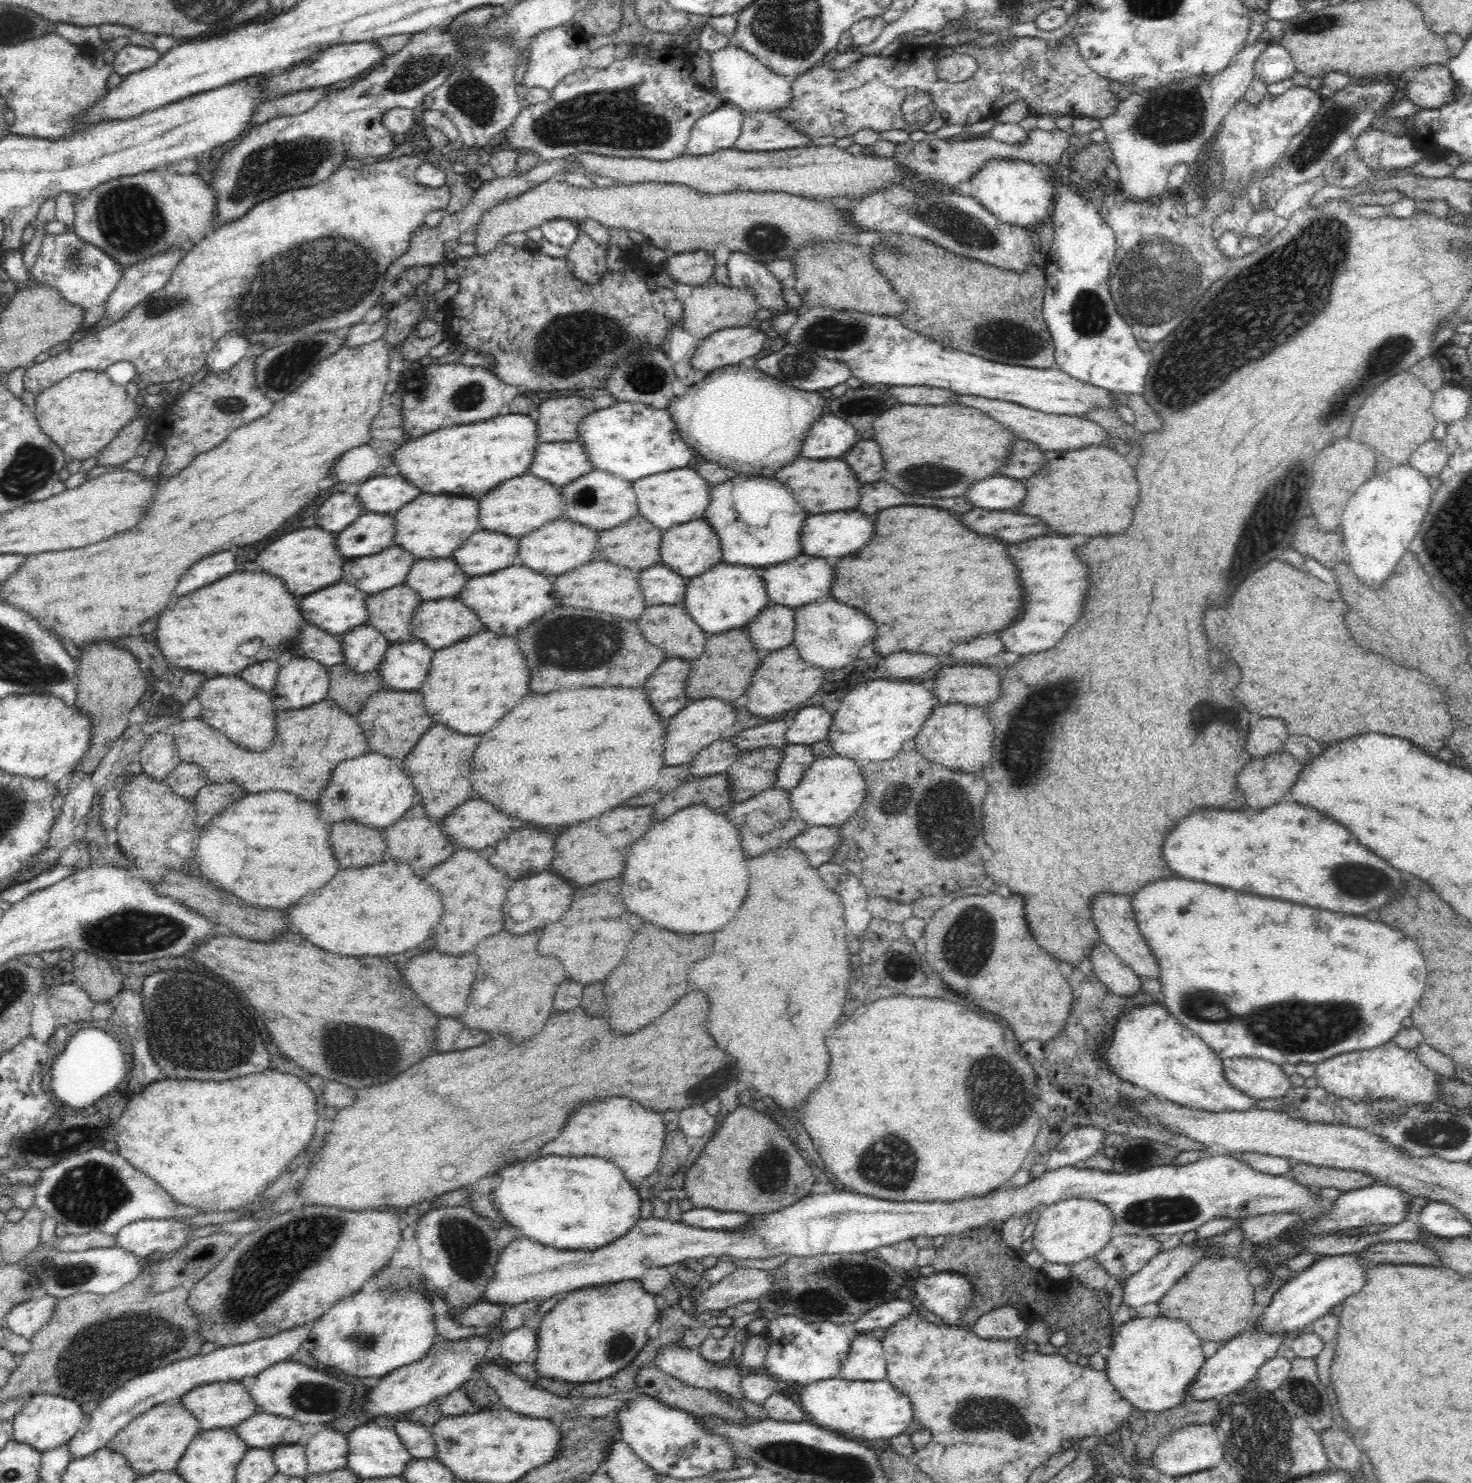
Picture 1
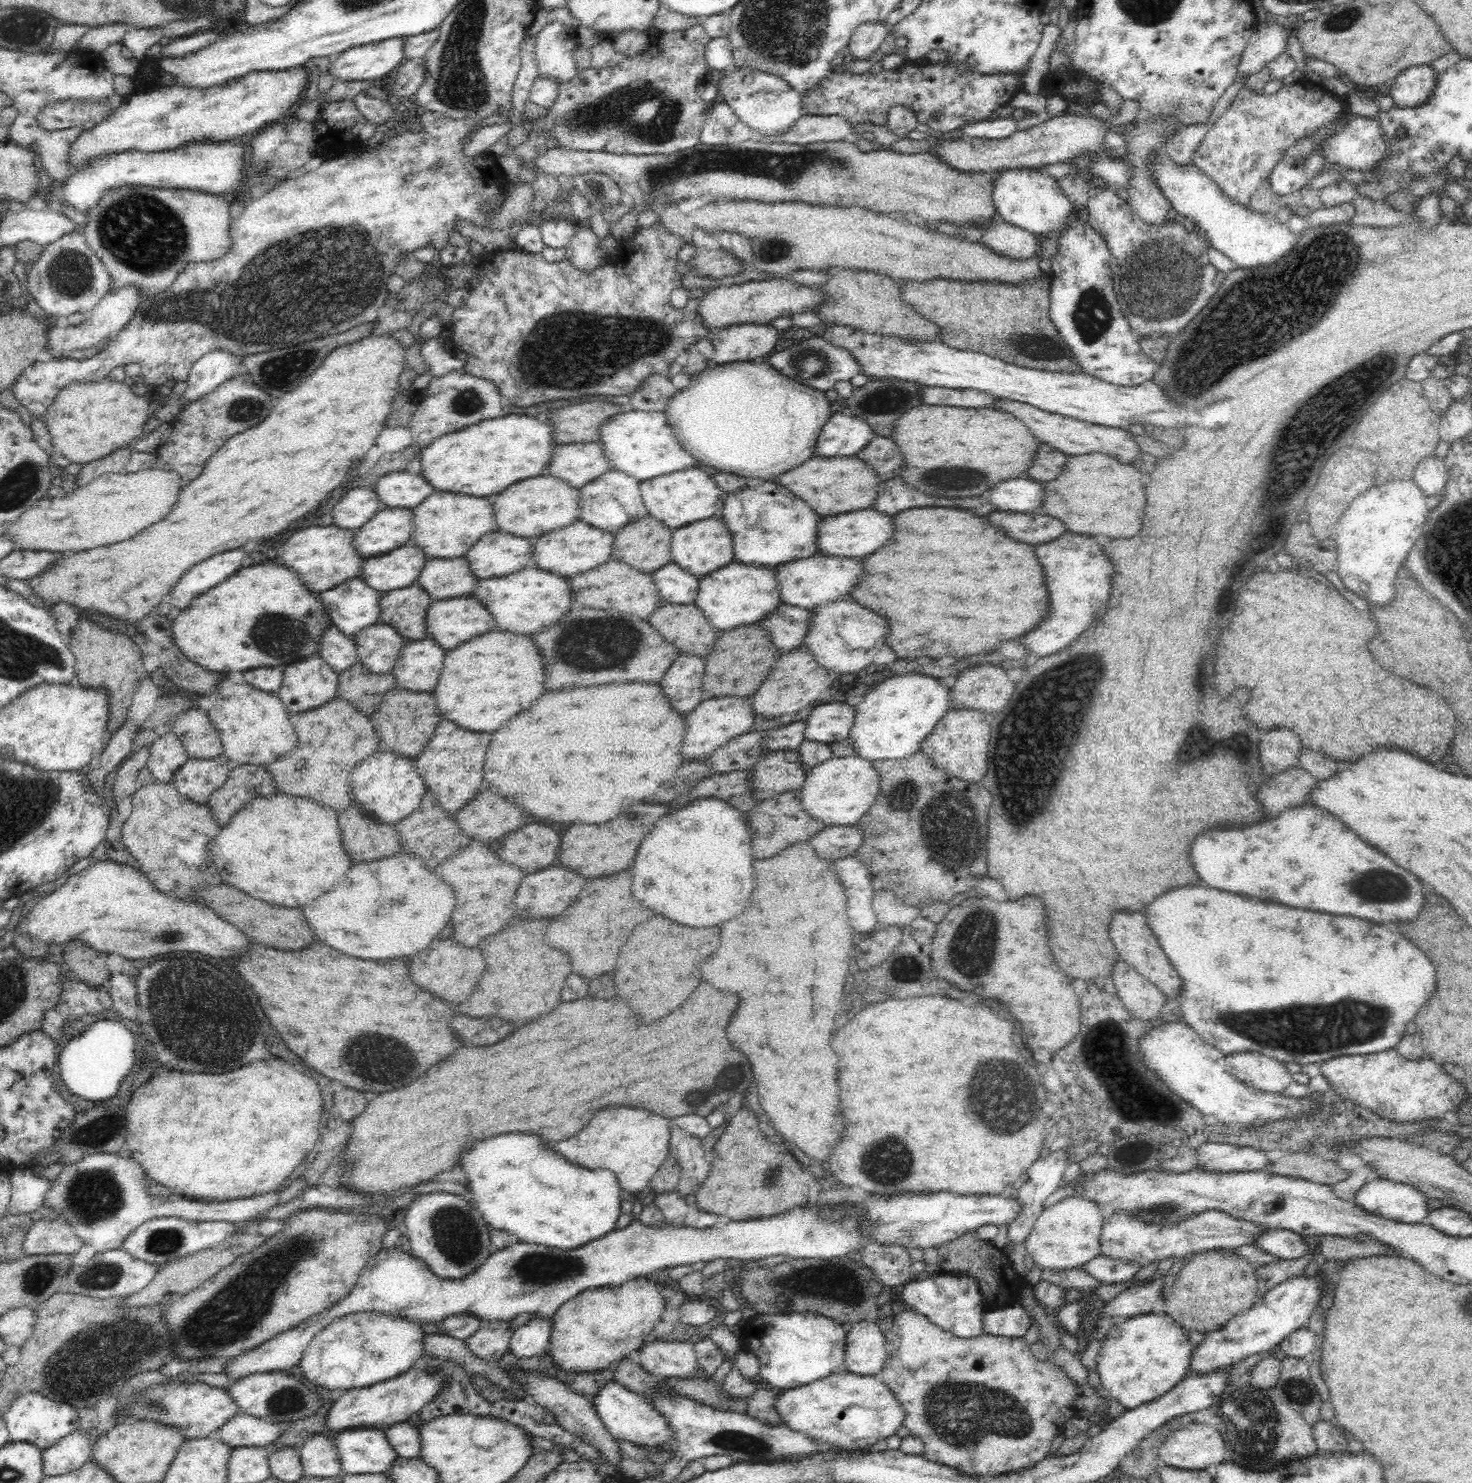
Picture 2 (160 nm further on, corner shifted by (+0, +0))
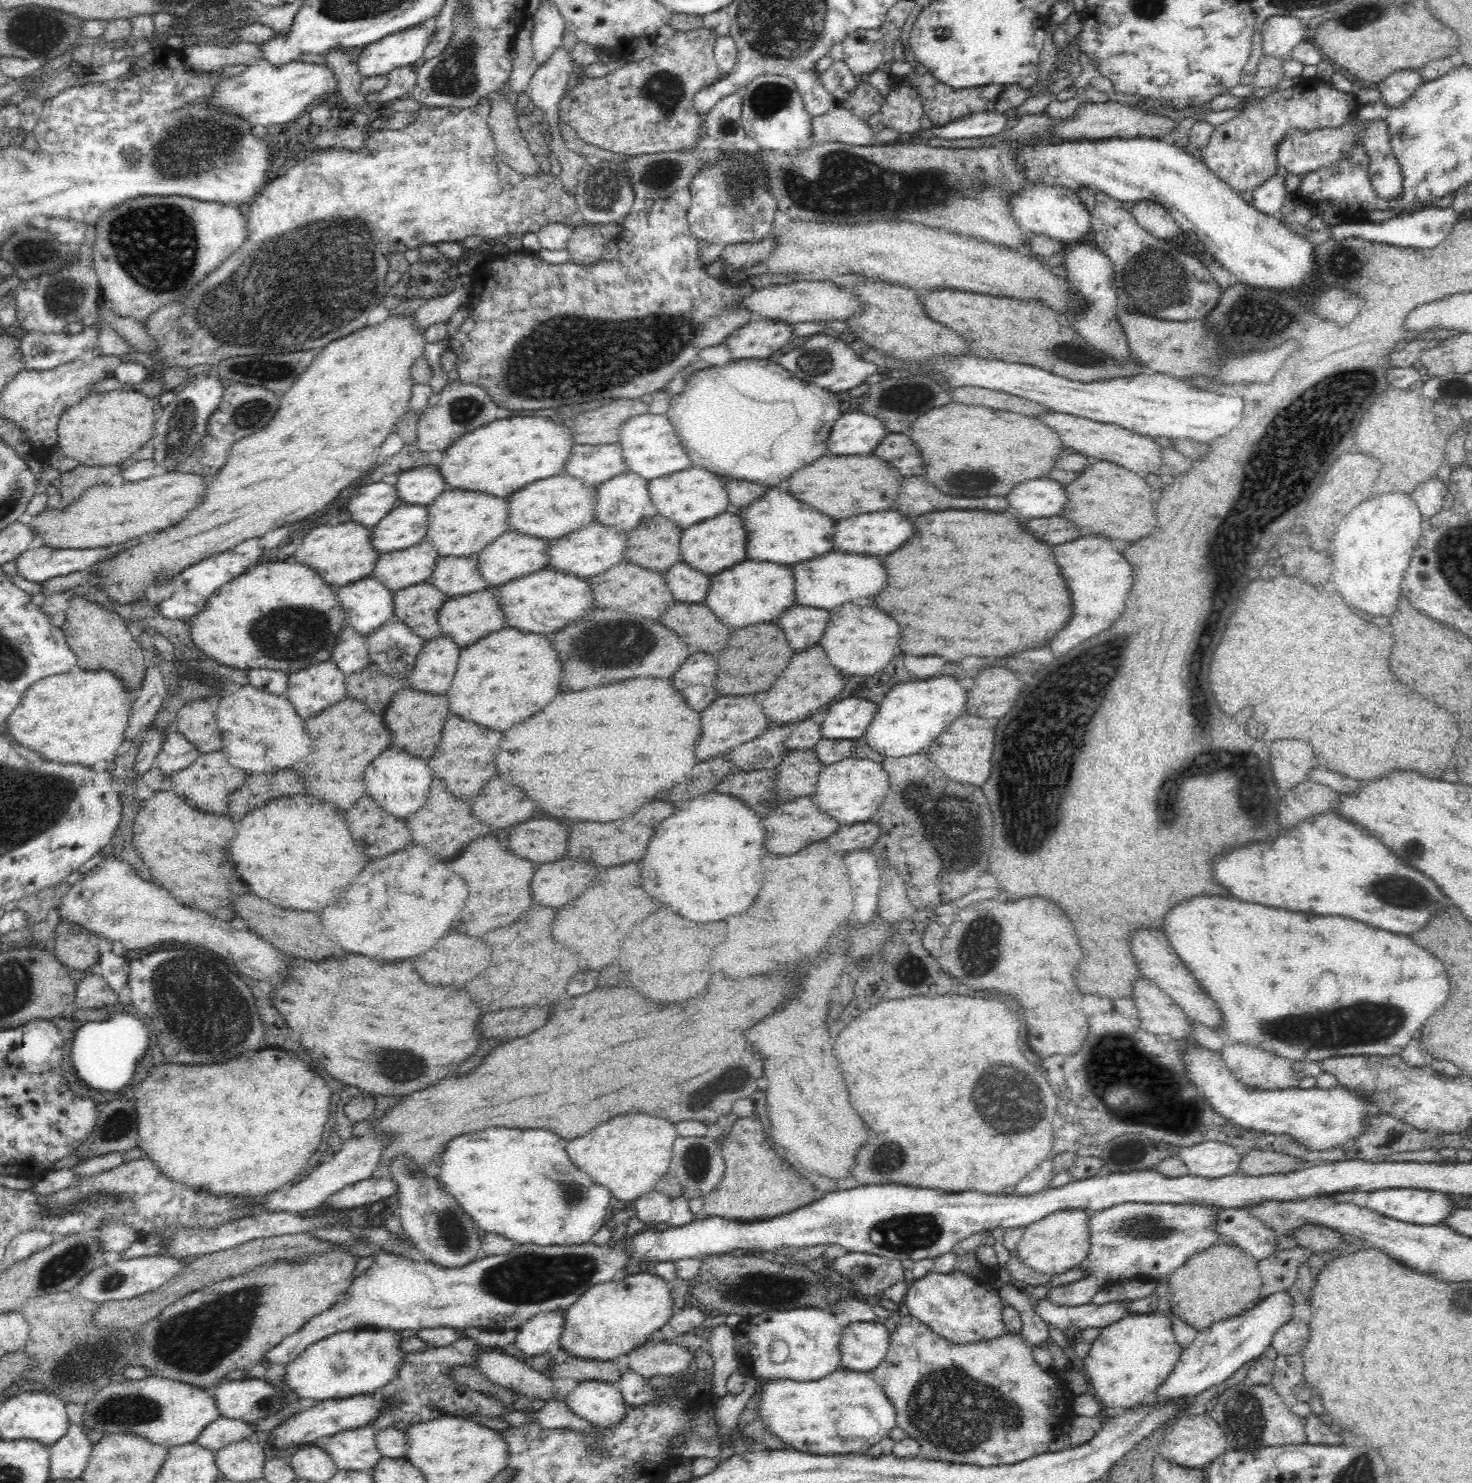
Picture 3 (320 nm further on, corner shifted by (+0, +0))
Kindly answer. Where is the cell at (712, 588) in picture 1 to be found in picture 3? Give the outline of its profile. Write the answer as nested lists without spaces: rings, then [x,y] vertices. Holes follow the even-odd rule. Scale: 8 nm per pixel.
[[[746,560],[734,568],[712,576],[712,586],[705,598],[706,604],[722,620],[722,624],[734,626],[734,628],[742,628],[742,626],[758,624],[766,620],[776,620],[780,618],[782,612],[786,612],[790,606],[796,604],[796,596],[794,596],[796,582],[790,568],[778,563]]]

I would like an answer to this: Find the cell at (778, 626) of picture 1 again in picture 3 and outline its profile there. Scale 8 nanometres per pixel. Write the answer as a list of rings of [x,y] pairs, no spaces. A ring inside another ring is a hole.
[[[794,606],[780,616],[780,626],[794,650],[810,648],[820,642],[830,620],[830,611]]]

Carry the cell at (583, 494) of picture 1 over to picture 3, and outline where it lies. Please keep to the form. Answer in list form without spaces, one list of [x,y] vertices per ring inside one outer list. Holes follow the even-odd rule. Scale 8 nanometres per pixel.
[[[628,469],[626,472],[622,472],[622,474],[596,486],[595,512],[596,522],[607,527],[620,528],[621,532],[628,533],[637,526],[641,526],[657,512],[650,498],[649,481]]]

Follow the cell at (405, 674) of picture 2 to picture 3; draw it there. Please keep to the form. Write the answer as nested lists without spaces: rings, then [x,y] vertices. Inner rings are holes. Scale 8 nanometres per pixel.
[[[450,637],[429,640],[418,653],[408,681],[414,690],[444,694],[456,674],[458,646]]]

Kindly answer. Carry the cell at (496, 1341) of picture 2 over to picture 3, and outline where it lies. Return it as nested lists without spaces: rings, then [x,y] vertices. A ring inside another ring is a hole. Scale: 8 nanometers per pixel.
[[[462,1338],[450,1346],[405,1353],[396,1377],[380,1388],[378,1392],[372,1394],[375,1400],[385,1403],[385,1408],[370,1422],[370,1427],[379,1431],[392,1427],[396,1429],[395,1422],[416,1424],[416,1422],[434,1420],[444,1415],[456,1416],[456,1414],[466,1414],[466,1412],[476,1412],[482,1416],[495,1418],[500,1413],[508,1412],[511,1409],[510,1403],[503,1403],[498,1399],[493,1400],[489,1396],[484,1397],[469,1388],[458,1389],[458,1384],[449,1376],[452,1367],[474,1365],[474,1352],[481,1347],[485,1346]]]

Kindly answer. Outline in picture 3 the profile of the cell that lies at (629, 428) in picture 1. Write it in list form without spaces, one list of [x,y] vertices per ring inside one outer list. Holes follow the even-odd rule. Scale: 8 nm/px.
[[[648,413],[630,418],[623,424],[620,443],[623,445],[623,457],[628,469],[647,481],[693,466],[688,453],[677,438],[673,424],[665,414]]]

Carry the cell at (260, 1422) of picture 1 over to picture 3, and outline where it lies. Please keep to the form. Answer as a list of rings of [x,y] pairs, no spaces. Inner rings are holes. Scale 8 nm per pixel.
[[[218,1417],[202,1430],[194,1443],[202,1448],[217,1451],[219,1448],[224,1448],[226,1444],[252,1438],[253,1430],[248,1428],[247,1422]]]

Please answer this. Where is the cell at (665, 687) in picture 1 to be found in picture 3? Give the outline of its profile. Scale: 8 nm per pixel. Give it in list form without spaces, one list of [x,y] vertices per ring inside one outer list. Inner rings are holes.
[[[692,654],[674,674],[674,688],[686,696],[686,704],[694,710],[704,710],[716,700],[714,680],[716,680],[716,660],[712,654]]]

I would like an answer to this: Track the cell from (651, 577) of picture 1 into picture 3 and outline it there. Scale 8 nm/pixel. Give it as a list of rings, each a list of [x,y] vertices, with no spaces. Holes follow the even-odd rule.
[[[675,564],[663,572],[666,574],[666,582],[670,592],[680,602],[704,602],[710,586],[710,576],[702,574],[696,568],[690,568],[689,564]]]

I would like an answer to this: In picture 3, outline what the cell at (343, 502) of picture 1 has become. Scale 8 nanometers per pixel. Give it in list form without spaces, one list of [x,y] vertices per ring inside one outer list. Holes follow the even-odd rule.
[[[378,480],[368,482],[368,486],[362,486],[358,490],[358,496],[351,498],[348,505],[351,520],[372,529],[394,507],[401,507],[403,502],[399,500],[395,484]]]

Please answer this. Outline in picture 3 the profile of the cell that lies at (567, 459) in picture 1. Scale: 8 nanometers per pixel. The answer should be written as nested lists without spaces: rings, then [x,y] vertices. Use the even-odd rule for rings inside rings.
[[[622,443],[574,445],[566,464],[566,474],[596,487],[628,470]]]

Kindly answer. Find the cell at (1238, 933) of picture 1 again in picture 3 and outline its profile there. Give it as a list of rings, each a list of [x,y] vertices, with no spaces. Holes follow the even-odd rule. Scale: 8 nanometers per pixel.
[[[1202,896],[1182,902],[1180,906],[1172,908],[1164,920],[1164,934],[1168,941],[1180,954],[1180,960],[1194,975],[1201,987],[1212,997],[1214,1002],[1222,1010],[1221,1037],[1228,1042],[1244,1043],[1263,1048],[1282,1058],[1304,1062],[1314,1062],[1334,1056],[1401,1056],[1404,1047],[1412,1040],[1414,1032],[1444,1004],[1448,998],[1450,986],[1448,976],[1440,960],[1436,960],[1430,952],[1416,946],[1412,940],[1408,940],[1402,934],[1390,934],[1382,932],[1378,928],[1370,928],[1366,924],[1360,924],[1350,918],[1340,916],[1312,916],[1302,912],[1286,912],[1278,908],[1266,908],[1260,904],[1246,904],[1232,898],[1220,898],[1220,896]]]

